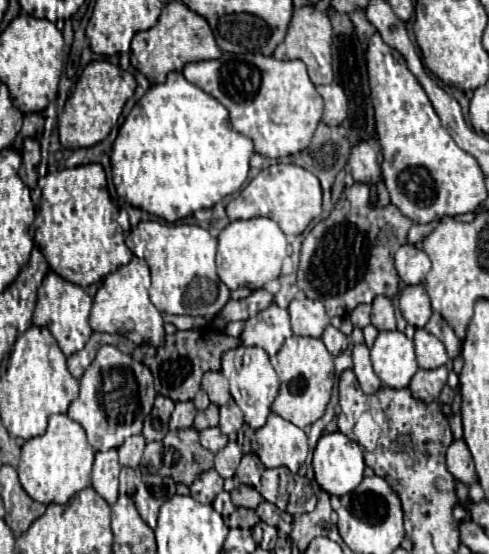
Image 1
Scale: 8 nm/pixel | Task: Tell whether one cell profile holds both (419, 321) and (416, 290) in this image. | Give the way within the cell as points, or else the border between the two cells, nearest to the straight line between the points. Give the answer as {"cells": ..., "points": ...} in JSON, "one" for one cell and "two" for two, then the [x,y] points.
{"cells":"one","points":[[420,320],[417,311]]}

